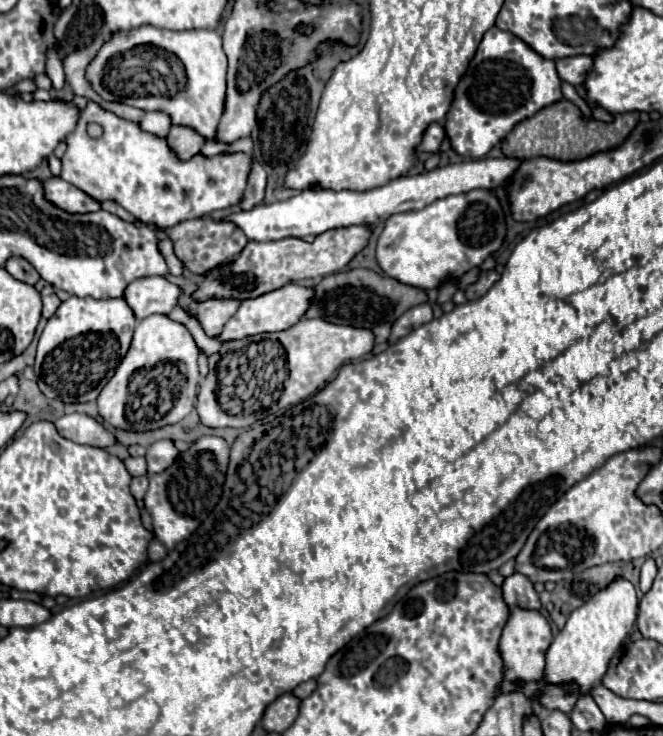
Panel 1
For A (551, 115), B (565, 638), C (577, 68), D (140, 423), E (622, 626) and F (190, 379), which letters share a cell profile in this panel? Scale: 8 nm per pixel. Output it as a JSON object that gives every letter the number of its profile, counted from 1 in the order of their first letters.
{"A":1,"B":2,"C":3,"D":4,"E":2,"F":4}

